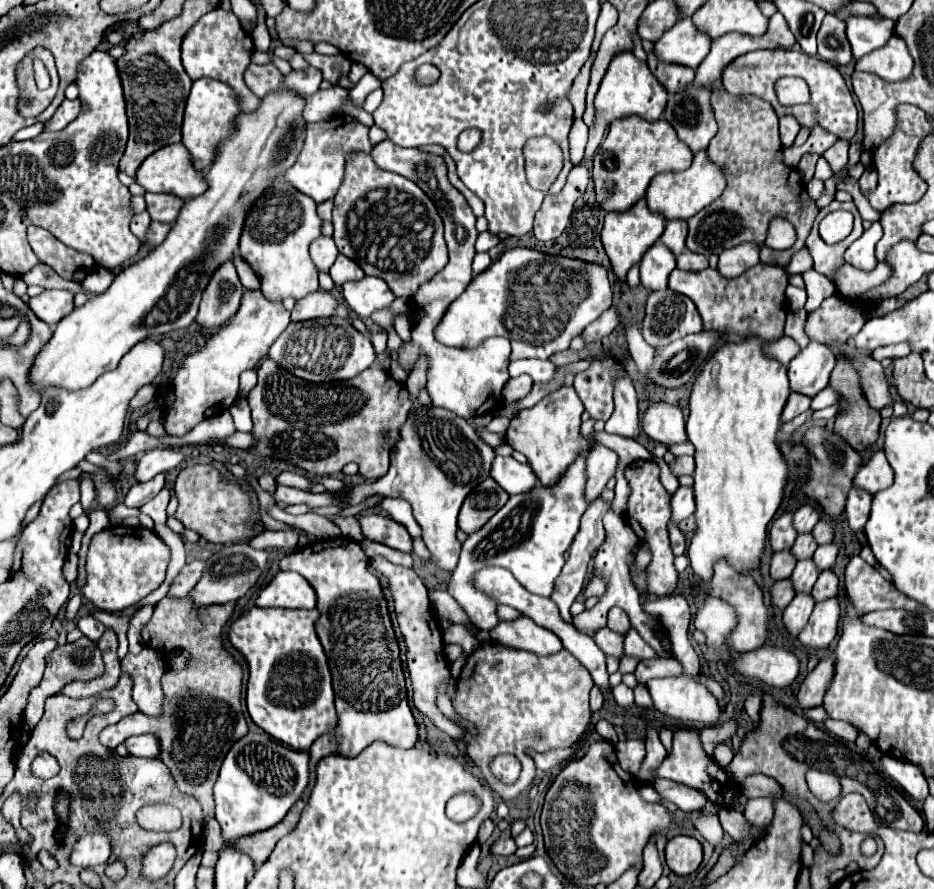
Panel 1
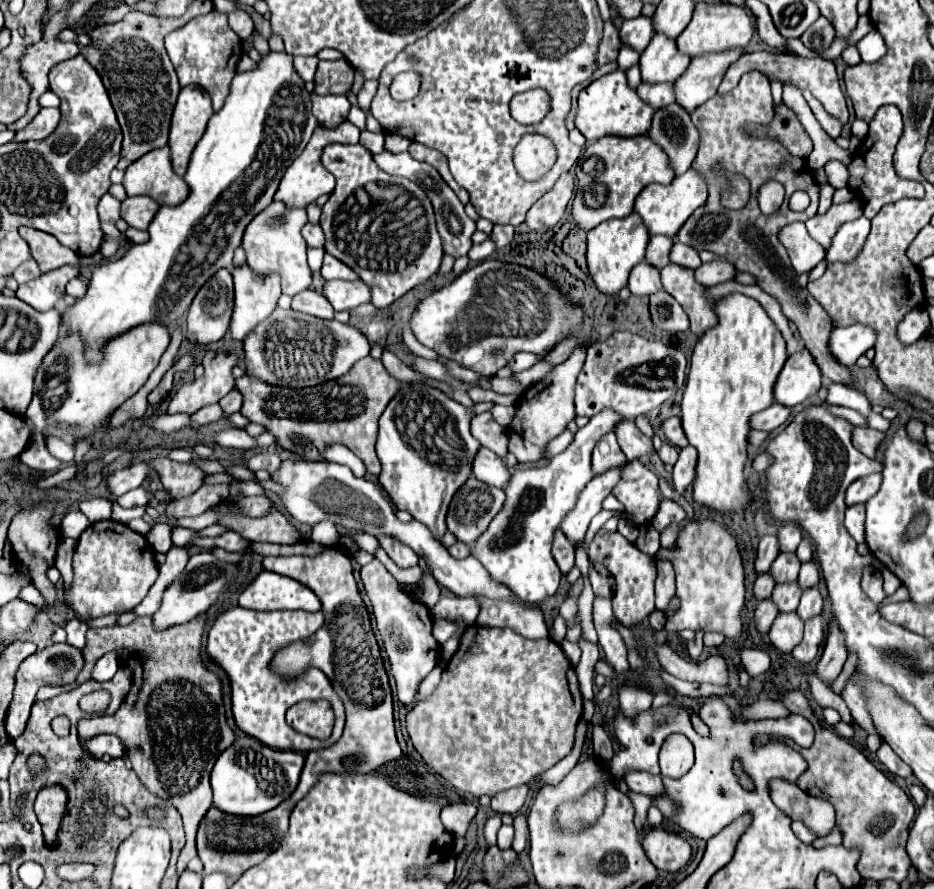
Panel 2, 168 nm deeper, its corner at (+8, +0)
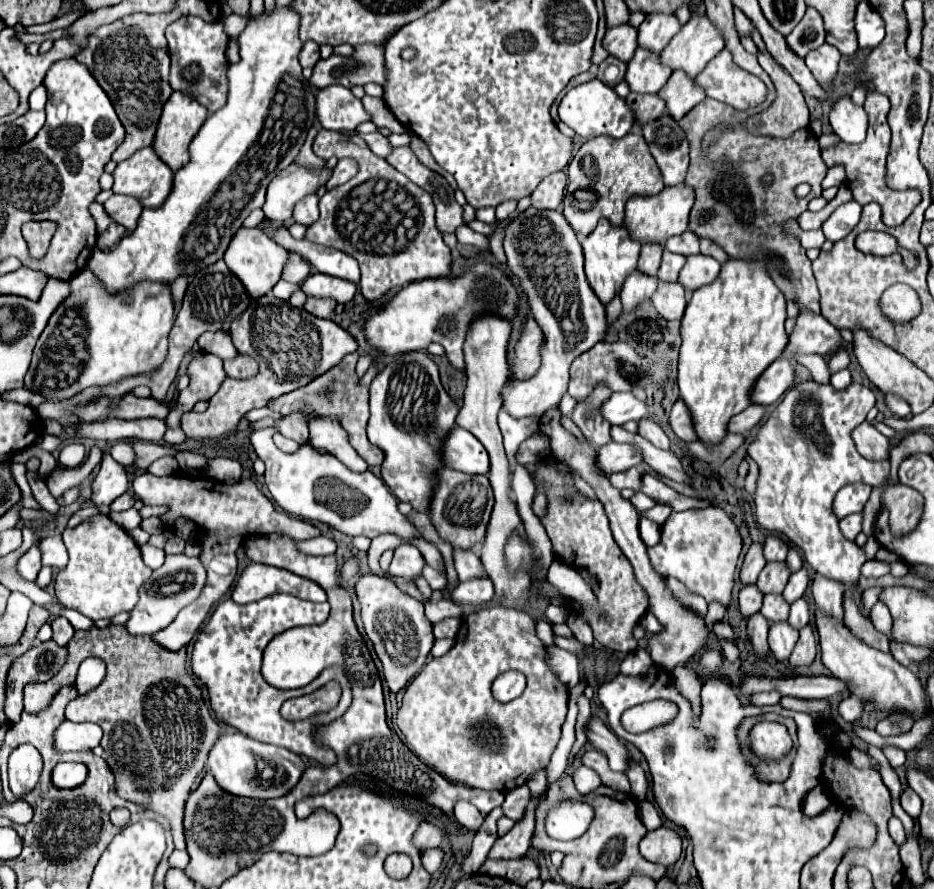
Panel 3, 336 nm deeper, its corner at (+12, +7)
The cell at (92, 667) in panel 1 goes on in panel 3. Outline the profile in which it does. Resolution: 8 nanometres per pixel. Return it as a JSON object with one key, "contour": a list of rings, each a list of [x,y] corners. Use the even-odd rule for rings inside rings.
{"contour":[[[44,641],[34,645],[22,657],[18,657],[6,679],[6,705],[4,713],[10,723],[18,723],[24,709],[22,689],[32,681],[48,681],[54,677],[68,659],[68,649],[56,645],[56,641]]]}

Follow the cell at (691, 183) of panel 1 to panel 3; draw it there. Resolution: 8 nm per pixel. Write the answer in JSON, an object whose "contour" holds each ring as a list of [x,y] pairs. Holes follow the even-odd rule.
{"contour":[[[678,183],[676,187],[664,187],[658,195],[634,195],[626,203],[626,227],[632,233],[632,239],[640,243],[666,243],[668,237],[680,235],[688,227],[688,213],[694,205],[694,191],[686,183]]]}

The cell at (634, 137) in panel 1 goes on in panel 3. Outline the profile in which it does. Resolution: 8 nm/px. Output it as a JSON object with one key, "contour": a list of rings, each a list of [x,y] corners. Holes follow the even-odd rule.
{"contour":[[[634,131],[622,139],[610,135],[588,139],[576,157],[570,161],[568,169],[568,193],[564,197],[564,217],[578,235],[588,235],[594,231],[598,219],[606,217],[612,225],[622,225],[624,205],[632,195],[656,195],[662,191],[664,181],[660,179],[660,169],[652,159],[644,137]],[[584,157],[590,157],[596,165],[596,175],[590,175],[584,167]]]}

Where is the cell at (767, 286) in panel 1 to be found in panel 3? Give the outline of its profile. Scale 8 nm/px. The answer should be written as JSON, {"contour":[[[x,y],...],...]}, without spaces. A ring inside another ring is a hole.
{"contour":[[[664,251],[664,255],[662,255],[662,265],[660,265],[660,269],[658,269],[658,277],[660,277],[662,281],[678,281],[678,273],[680,273],[680,269],[684,267],[684,263],[686,263],[686,257],[684,257],[684,255]]]}

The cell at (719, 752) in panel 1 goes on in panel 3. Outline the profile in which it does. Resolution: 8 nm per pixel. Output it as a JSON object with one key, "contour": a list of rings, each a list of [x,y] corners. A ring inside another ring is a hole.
{"contour":[[[678,665],[678,667],[674,667],[674,671],[670,675],[674,679],[676,689],[690,701],[694,717],[700,717],[700,687],[702,687],[702,681],[698,679],[696,671]]]}

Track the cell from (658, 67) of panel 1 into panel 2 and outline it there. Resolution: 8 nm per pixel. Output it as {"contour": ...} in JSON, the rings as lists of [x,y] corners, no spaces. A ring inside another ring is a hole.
{"contour":[[[640,84],[636,92],[638,92],[638,96],[640,96],[648,106],[652,106],[654,110],[666,108],[668,104],[674,102],[672,86],[644,86],[644,84]]]}

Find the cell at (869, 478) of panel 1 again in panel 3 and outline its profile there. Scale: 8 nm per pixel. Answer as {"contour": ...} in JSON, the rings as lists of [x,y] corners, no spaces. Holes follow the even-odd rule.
{"contour":[[[850,483],[850,485],[842,487],[834,499],[834,511],[836,511],[838,519],[842,519],[850,513],[862,511],[864,503],[870,497],[870,491],[872,491],[872,487],[868,487],[866,483]]]}

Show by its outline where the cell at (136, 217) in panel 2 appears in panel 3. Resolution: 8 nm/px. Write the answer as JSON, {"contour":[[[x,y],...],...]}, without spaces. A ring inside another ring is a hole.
{"contour":[[[112,195],[104,203],[104,209],[116,223],[124,225],[128,231],[132,231],[138,225],[138,217],[142,213],[140,201],[130,195]]]}

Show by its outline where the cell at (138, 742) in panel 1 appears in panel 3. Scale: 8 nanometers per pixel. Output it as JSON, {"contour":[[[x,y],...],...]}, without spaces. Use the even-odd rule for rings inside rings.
{"contour":[[[64,721],[54,735],[54,747],[60,751],[88,751],[100,745],[102,729],[94,723]]]}

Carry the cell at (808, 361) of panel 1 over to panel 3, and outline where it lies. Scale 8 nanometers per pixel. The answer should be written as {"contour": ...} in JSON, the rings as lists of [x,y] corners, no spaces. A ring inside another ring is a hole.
{"contour":[[[780,357],[756,381],[756,387],[752,391],[752,401],[760,403],[760,405],[770,405],[770,403],[778,401],[794,385],[796,385],[794,365],[790,363],[790,359]]]}

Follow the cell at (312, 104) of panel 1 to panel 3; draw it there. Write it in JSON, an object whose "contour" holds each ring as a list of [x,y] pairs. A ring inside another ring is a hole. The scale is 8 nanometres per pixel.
{"contour":[[[342,85],[324,87],[316,95],[318,121],[324,129],[356,129],[358,123],[370,121],[370,115],[364,111],[360,99],[356,99],[350,89]]]}

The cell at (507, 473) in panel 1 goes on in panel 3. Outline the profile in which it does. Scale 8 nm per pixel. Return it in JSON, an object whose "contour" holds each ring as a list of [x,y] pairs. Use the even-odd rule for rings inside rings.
{"contour":[[[456,427],[444,443],[444,463],[462,473],[488,475],[488,451],[462,427]]]}

